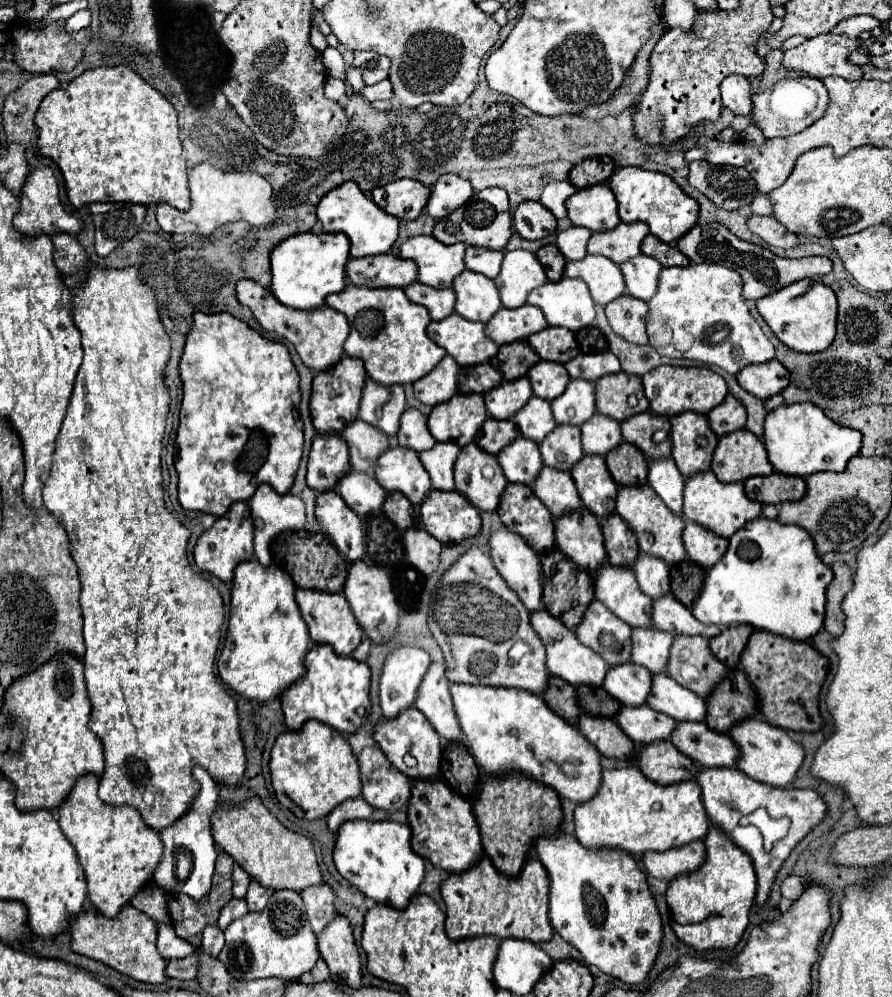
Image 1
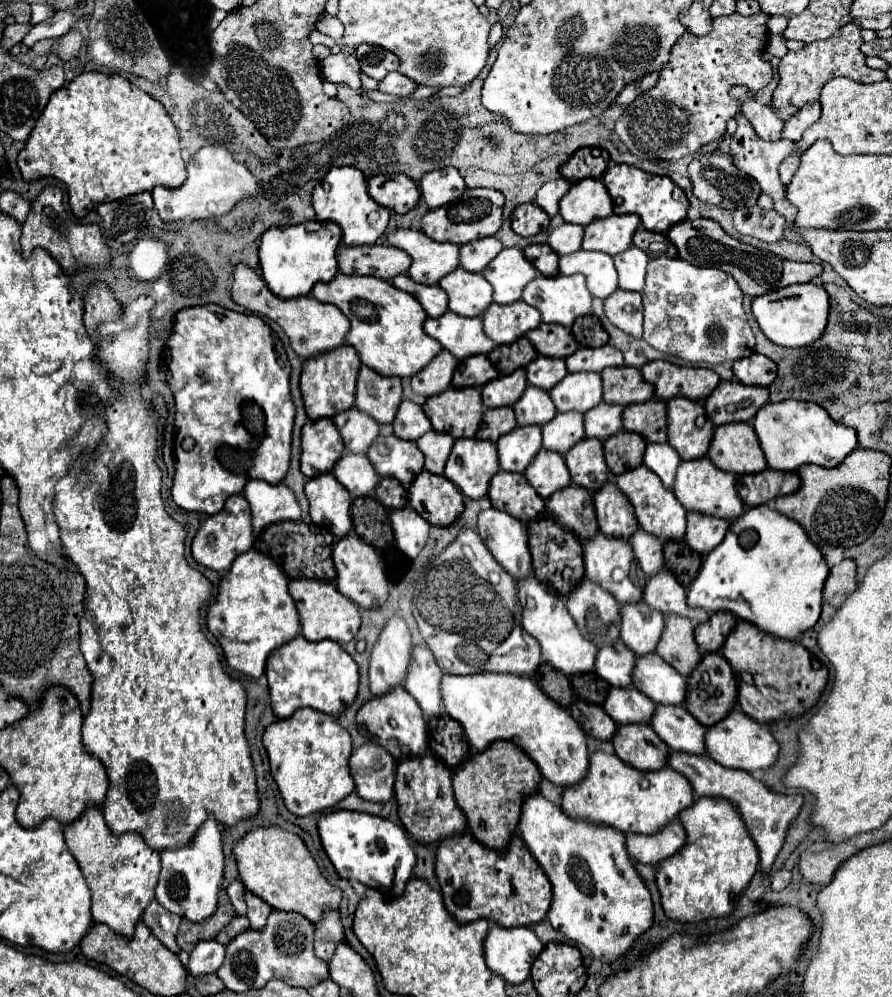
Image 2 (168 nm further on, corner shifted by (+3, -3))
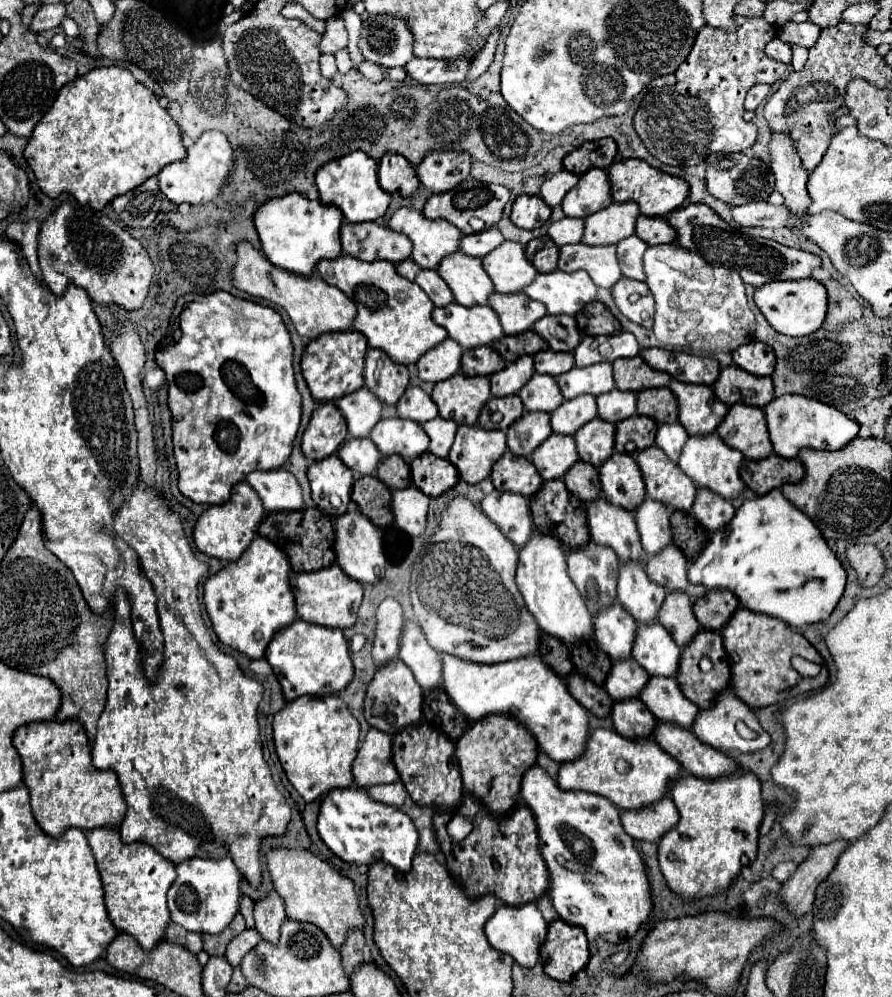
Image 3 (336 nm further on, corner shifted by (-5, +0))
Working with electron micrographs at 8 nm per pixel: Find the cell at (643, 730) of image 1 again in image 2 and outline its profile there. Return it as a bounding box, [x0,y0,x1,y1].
[605,686,655,724]

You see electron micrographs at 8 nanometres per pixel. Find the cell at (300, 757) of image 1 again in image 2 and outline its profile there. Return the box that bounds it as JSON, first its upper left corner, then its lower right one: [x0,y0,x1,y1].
[263,708,355,816]

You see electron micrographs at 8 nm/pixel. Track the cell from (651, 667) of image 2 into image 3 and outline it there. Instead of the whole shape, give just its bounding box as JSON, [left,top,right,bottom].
[631,623,681,677]

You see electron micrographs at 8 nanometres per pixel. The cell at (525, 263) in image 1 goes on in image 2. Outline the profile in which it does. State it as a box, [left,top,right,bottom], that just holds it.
[481,248,537,304]

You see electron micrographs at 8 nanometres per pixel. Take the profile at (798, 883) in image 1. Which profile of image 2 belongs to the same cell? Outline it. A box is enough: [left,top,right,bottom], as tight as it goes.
[771,868,791,890]

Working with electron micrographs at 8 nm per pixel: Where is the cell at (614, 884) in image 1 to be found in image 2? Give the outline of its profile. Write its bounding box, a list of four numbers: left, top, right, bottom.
[521,792,653,962]

